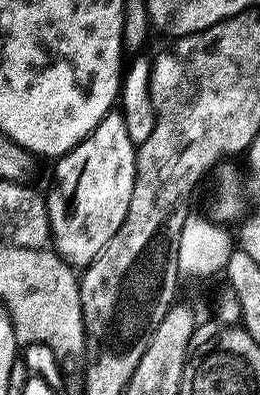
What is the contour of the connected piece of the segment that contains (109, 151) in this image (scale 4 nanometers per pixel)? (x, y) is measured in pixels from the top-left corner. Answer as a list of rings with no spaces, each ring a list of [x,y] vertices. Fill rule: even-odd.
[[[111,111],[105,119],[83,139],[75,149],[57,158],[54,169],[54,190],[46,197],[52,249],[71,267],[91,265],[96,255],[120,231],[124,215],[128,215],[128,203],[132,199],[134,186],[134,159],[136,147],[128,139],[128,131],[122,122],[121,112]]]

